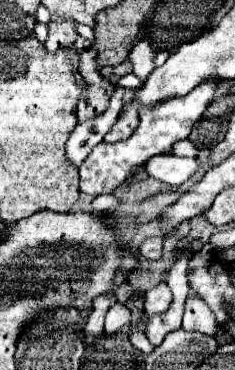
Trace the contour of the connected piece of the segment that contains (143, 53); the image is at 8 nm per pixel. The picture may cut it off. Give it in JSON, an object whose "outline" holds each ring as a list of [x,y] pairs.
{"outline":[[[147,39],[139,41],[139,43],[131,49],[129,61],[133,63],[133,73],[135,73],[141,81],[145,81],[145,79],[149,77],[149,73],[155,69],[155,65],[153,65],[155,55],[157,55],[157,49],[155,49]]]}

